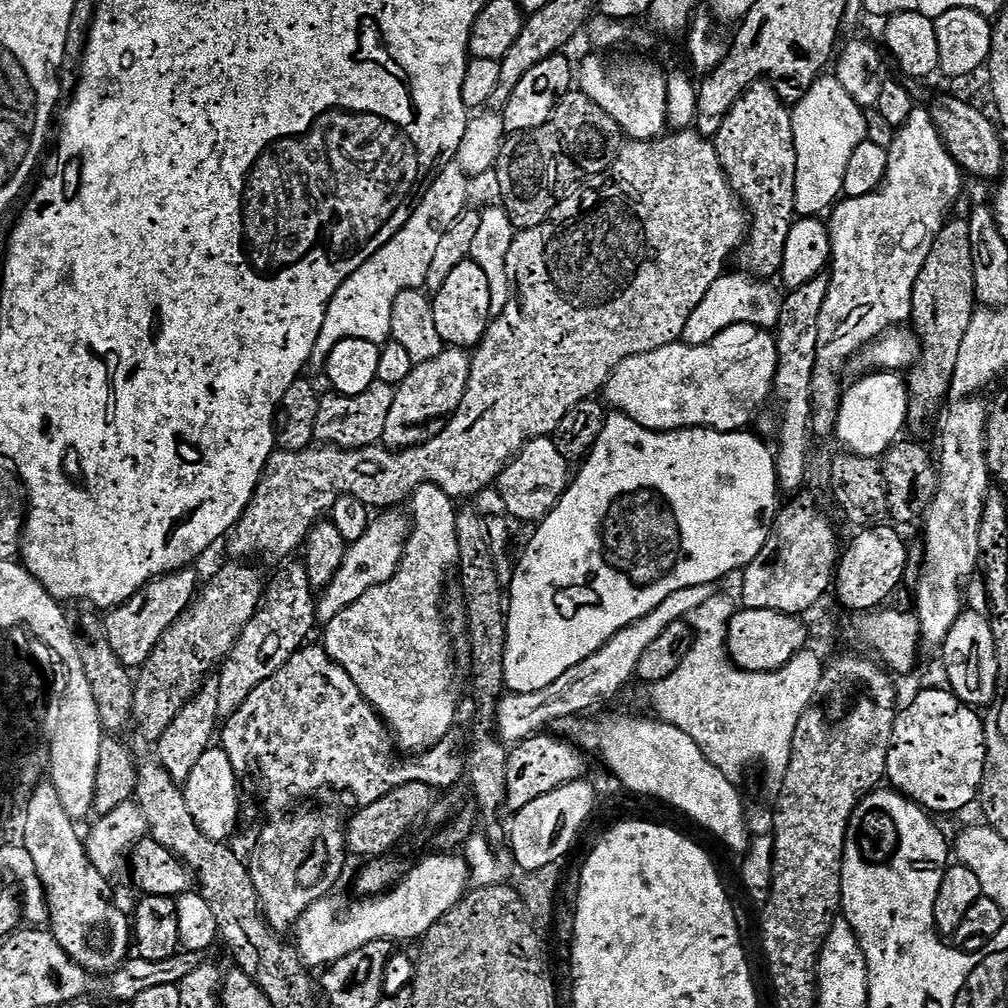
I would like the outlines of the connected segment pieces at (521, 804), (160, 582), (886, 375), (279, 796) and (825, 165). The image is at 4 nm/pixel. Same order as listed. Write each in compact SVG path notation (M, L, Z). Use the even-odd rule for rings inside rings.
M537 734L522 741L511 749L508 758L508 798L507 807L518 813L534 798L542 798L542 794L550 794L550 790L558 790L575 780L585 779L584 771L588 768L589 757L571 739L559 735Z
M192 570L170 572L167 576L151 580L146 587L139 588L125 604L118 605L104 616L110 644L129 670L139 670L144 665L166 630L170 630L176 619L192 607L192 601L197 595L198 583L196 584L196 576Z
M883 370L864 374L864 377L853 386L852 389L843 393L840 402L840 413L836 419L835 439L840 439L845 449L857 452L859 456L883 457L884 453L901 439L900 431L908 424L908 385L895 372Z
M305 646L288 659L286 666L274 674L274 678L266 678L262 686L238 706L234 715L227 717L222 726L224 741L222 747L230 758L237 774L257 772L260 784L264 787L264 804L272 814L284 814L299 800L320 792L323 788L332 787L336 792L345 792L356 799L357 809L370 806L370 802L378 802L390 790L410 782L422 782L434 790L452 788L466 776L466 756L460 753L460 744L456 738L438 742L426 752L413 755L399 768L396 765L397 753L394 751L394 737L388 731L388 725L381 720L375 708L338 664L322 646Z
M832 74L821 75L812 89L794 105L791 114L796 151L796 216L816 218L827 213L844 196L846 166L850 163L850 154L854 154L854 150L858 150L862 141L870 136L868 120L864 117L867 115L865 109L860 108L858 102L850 98L850 94L846 94L842 82L838 82Z

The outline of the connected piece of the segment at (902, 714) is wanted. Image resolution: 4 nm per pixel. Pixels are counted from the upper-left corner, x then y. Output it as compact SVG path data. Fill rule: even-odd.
M928 688L925 692L918 693L905 708L903 705L899 709L892 731L892 742L888 746L887 783L892 783L889 785L895 791L916 801L921 808L932 814L960 812L972 803L975 805L986 762L984 722L981 713L975 707L961 702L951 690L941 688Z

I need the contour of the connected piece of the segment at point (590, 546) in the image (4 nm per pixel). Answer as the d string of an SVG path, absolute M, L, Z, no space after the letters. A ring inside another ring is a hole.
M623 410L613 411L611 414L605 415L604 425L602 426L602 434L598 436L598 442L594 442L592 451L588 453L586 459L579 465L580 473L575 473L574 479L569 483L564 496L554 506L554 510L550 510L543 520L535 525L536 533L528 540L528 545L524 548L524 553L520 556L520 561L515 561L513 570L513 580L510 585L510 591L506 596L506 611L508 620L508 641L505 644L505 682L504 687L509 693L514 692L533 692L534 690L542 690L542 686L550 686L550 682L555 682L558 678L562 678L562 674L566 674L566 670L570 670L572 666L578 666L578 662L582 662L586 658L590 658L590 654L598 651L604 643L610 638L614 638L614 634L618 634L618 630L622 630L626 626L630 626L634 622L641 620L646 614L650 614L658 606L662 606L662 602L666 602L666 598L670 598L670 594L674 594L674 590L686 590L686 586L702 586L703 584L715 585L716 580L720 580L723 576L728 576L731 572L739 573L748 567L748 563L758 554L758 550L762 550L762 546L766 546L770 525L775 521L778 515L778 503L776 504L776 496L778 497L778 485L776 483L776 458L771 447L767 448L762 441L756 436L751 436L751 431L741 430L739 432L715 432L713 428L679 428L677 432L655 432L646 426L642 426L638 422L634 422L634 418L630 418Z

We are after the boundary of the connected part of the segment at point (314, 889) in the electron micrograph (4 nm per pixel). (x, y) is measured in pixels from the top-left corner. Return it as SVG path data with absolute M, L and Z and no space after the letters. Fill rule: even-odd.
M312 808L309 812L295 812L272 818L272 821L261 830L260 837L252 848L252 860L250 859L252 881L258 890L264 916L268 923L281 934L287 933L287 928L289 931L311 904L325 899L331 893L328 891L339 882L340 875L344 872L344 863L350 860L346 824L345 821L344 824L340 821L338 813L327 812L324 808Z

